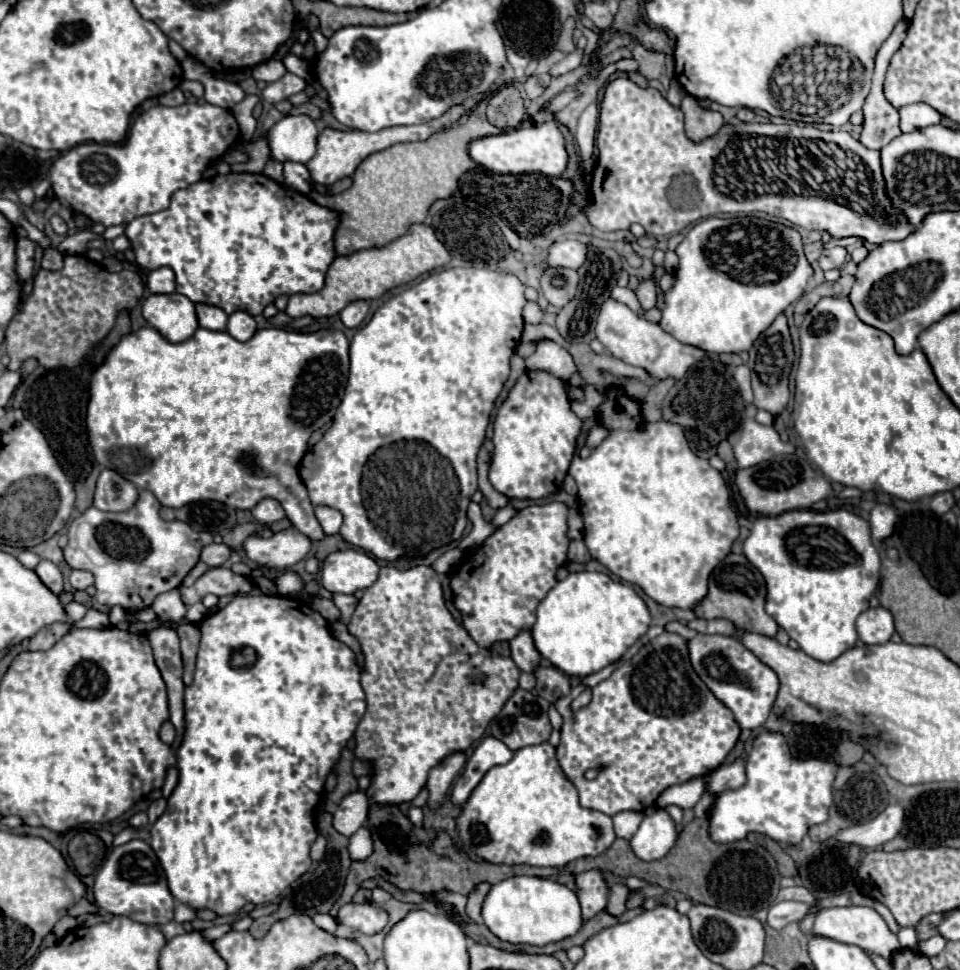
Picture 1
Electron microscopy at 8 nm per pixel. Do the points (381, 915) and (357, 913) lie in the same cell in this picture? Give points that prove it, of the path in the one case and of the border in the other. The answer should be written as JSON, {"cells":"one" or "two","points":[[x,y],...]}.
{"cells":"one","points":[[372,915]]}

